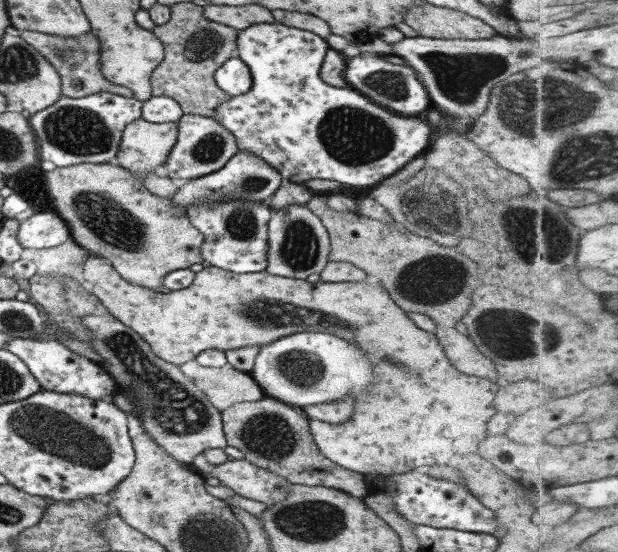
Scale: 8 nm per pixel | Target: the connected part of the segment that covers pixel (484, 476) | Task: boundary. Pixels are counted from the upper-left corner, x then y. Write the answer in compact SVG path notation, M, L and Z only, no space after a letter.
M90 254L82 264L83 277L91 286L91 294L97 297L109 314L141 337L156 357L178 367L209 348L225 352L245 346L261 346L299 332L321 332L359 344L367 352L367 358L373 366L375 378L371 392L363 398L355 398L352 402L353 414L347 422L327 424L321 420L308 419L309 434L317 450L336 465L362 475L401 474L405 470L423 469L435 464L451 466L465 480L470 493L494 512L497 527L510 533L530 532L530 517L535 510L535 502L542 499L540 470L526 478L512 480L493 465L481 462L476 453L477 444L488 436L486 424L496 412L491 400L499 385L489 379L461 374L455 370L434 334L415 326L379 282L368 279L362 282L317 281L311 284L305 279L275 276L265 270L235 274L209 265L194 274L189 286L159 293L155 289L143 289L124 281L104 257Z

